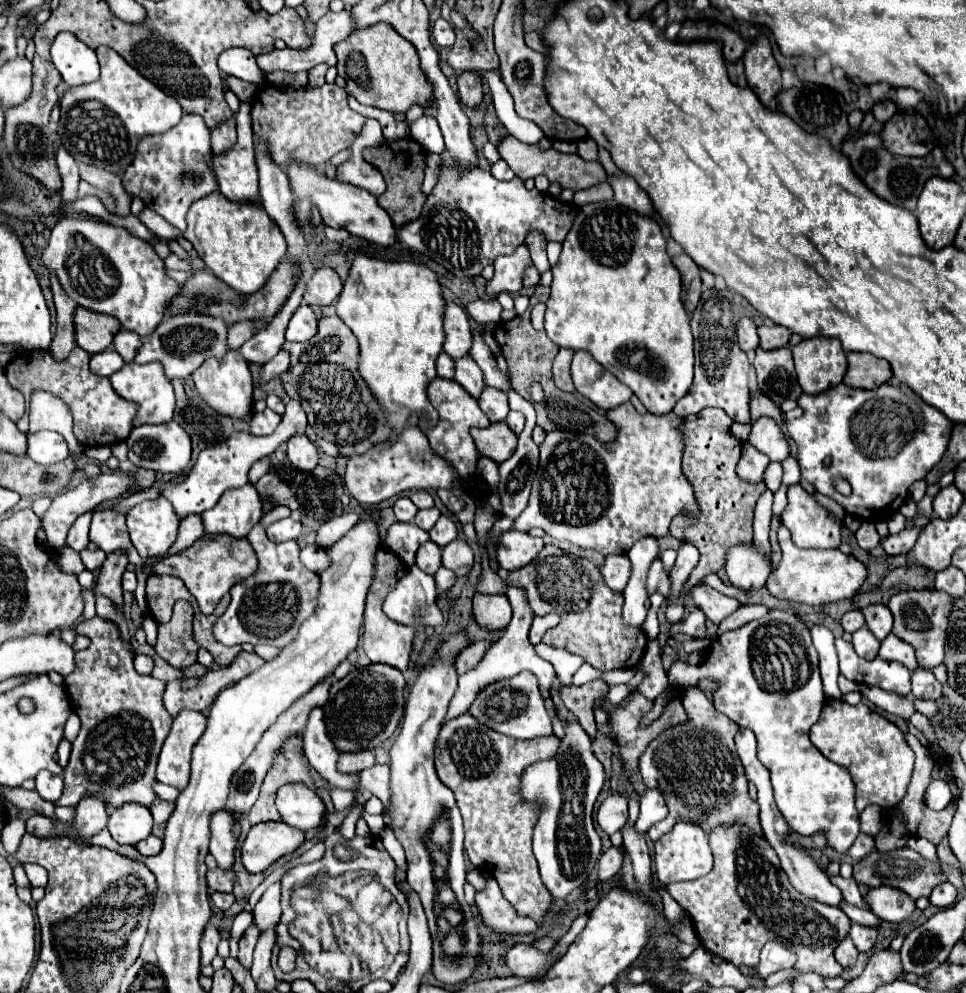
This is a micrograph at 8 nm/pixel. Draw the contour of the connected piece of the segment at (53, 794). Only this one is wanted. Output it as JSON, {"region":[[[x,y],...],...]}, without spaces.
{"region":[[[42,770],[36,776],[36,792],[48,802],[56,802],[62,794],[62,778],[48,770]]]}

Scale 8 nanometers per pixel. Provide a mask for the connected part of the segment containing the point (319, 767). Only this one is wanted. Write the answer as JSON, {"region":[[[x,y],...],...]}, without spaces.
{"region":[[[320,708],[312,710],[302,736],[304,736],[304,754],[310,766],[328,782],[330,788],[340,788],[340,790],[358,788],[356,786],[356,782],[360,782],[358,774],[340,774],[336,770],[338,750],[328,738],[328,732],[324,726],[324,714]]]}

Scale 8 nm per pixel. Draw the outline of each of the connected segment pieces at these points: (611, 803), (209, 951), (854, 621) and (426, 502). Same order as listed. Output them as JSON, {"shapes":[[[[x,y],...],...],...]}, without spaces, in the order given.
{"shapes":[[[[610,794],[596,812],[596,822],[606,834],[618,832],[628,822],[628,804],[622,794]]],[[[208,924],[200,940],[200,964],[202,966],[208,966],[214,960],[218,942],[220,942],[220,932],[212,924]]],[[[850,610],[842,616],[842,628],[846,632],[856,632],[862,626],[864,626],[864,616],[862,616],[860,610]]],[[[420,490],[420,492],[412,492],[408,498],[410,498],[418,508],[432,508],[432,506],[434,506],[432,496],[430,496],[428,492],[424,492],[424,490]]]]}

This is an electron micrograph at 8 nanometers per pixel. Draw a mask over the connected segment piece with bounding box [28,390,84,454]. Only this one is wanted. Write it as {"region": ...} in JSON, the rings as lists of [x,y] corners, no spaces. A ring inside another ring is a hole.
{"region":[[[36,390],[32,394],[28,414],[30,433],[54,430],[68,442],[70,454],[80,454],[84,450],[84,446],[80,446],[80,442],[72,434],[72,414],[68,412],[68,406],[60,398],[54,398],[54,394]]]}

